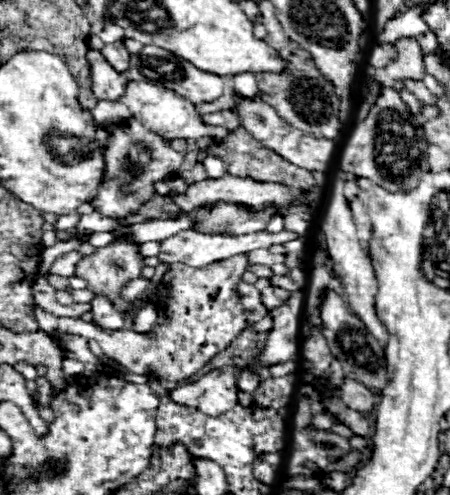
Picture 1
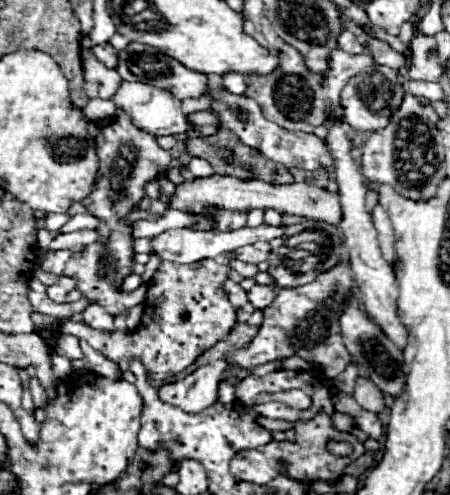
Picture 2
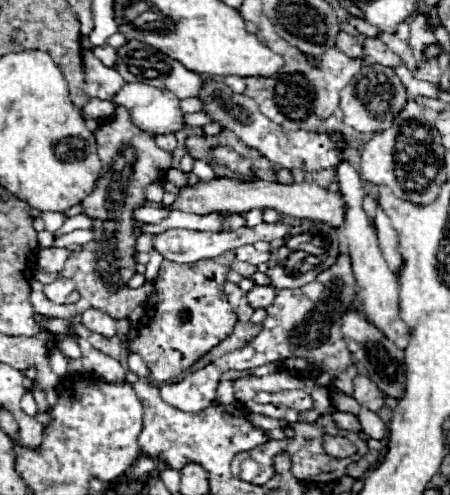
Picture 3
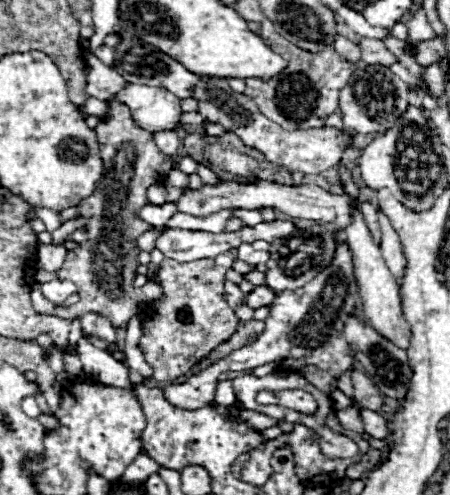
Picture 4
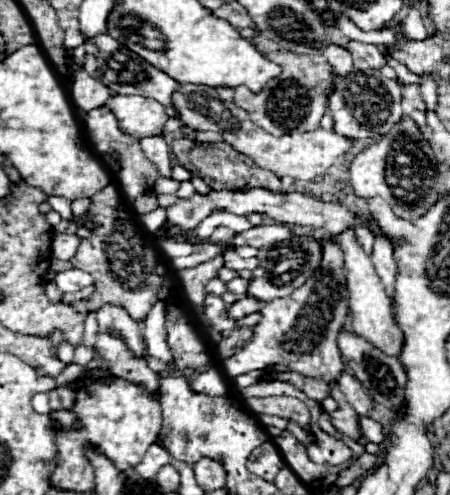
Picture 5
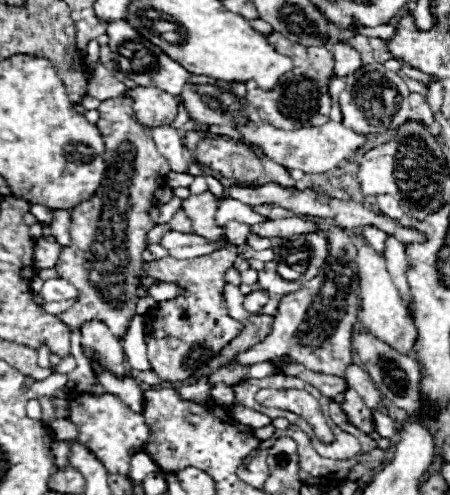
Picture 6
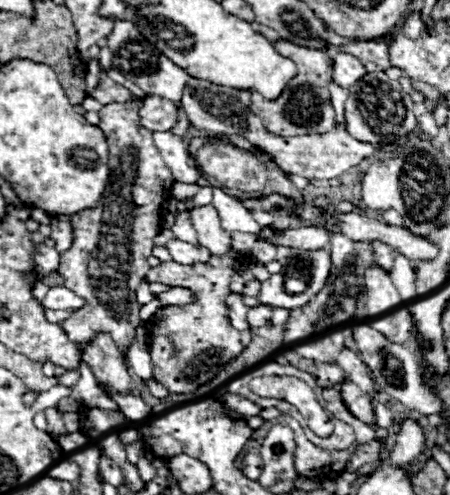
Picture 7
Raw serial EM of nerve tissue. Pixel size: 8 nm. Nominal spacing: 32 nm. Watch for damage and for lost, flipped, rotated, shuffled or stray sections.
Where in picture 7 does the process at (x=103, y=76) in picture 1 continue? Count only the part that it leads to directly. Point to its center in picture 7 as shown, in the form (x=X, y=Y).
(x=109, y=92)

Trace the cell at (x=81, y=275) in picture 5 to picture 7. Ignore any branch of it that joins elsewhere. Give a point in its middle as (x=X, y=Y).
(x=60, y=298)

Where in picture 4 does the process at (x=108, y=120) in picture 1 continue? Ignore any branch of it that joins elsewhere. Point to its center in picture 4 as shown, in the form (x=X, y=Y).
(x=95, y=107)

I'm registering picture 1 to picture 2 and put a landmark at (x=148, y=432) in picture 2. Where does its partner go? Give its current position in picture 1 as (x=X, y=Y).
(x=165, y=435)

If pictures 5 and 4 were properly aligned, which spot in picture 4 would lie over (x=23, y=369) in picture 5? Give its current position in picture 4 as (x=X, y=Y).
(x=14, y=375)

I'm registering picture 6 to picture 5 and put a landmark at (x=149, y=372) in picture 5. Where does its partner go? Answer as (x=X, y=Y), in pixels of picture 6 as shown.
(x=131, y=383)

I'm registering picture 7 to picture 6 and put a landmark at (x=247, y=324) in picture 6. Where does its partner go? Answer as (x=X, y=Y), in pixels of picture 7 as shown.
(x=253, y=336)

